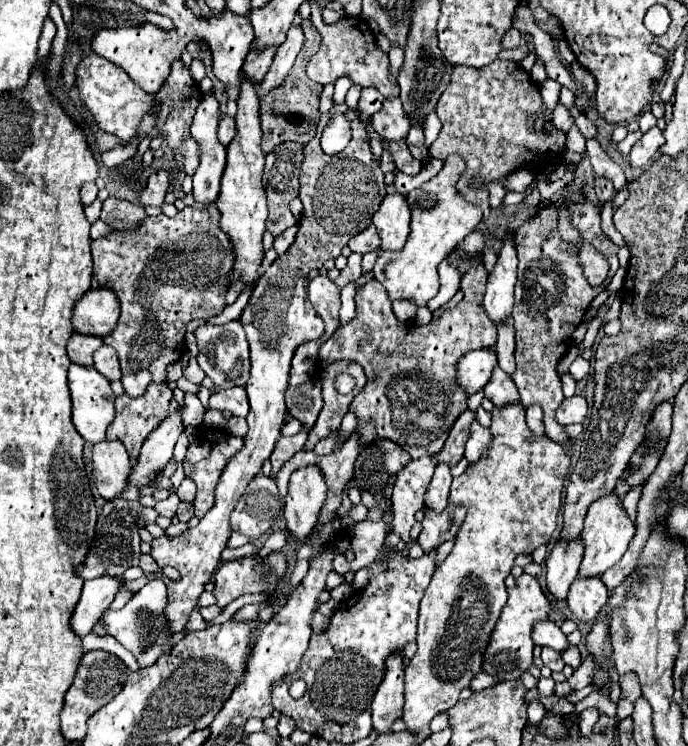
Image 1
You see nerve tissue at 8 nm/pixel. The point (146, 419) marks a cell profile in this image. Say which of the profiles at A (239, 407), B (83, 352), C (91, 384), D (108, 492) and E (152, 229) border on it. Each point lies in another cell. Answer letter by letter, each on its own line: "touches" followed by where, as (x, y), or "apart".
A: apart
B: apart
C: touches (114, 417)
D: touches (120, 443)
E: touches (145, 389)

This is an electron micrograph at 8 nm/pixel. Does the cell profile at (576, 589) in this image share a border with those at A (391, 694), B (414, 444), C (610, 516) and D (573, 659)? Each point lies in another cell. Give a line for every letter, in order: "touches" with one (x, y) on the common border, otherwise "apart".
A: apart
B: apart
C: touches (589, 575)
D: apart

